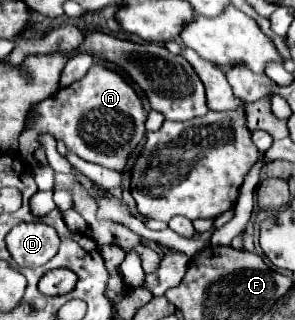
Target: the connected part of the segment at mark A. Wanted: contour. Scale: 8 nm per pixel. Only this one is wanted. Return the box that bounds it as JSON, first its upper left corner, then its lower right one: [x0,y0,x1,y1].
[19,62,147,172]

